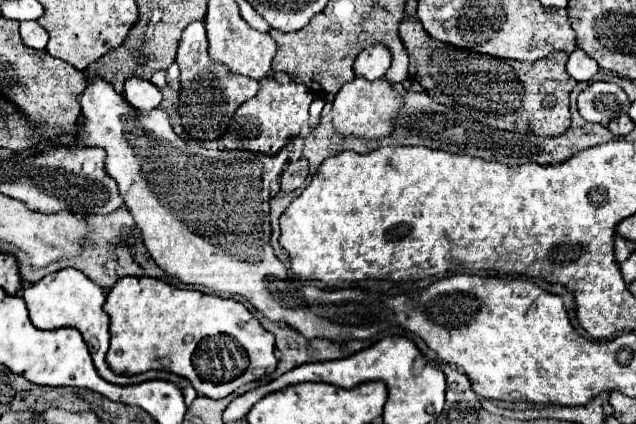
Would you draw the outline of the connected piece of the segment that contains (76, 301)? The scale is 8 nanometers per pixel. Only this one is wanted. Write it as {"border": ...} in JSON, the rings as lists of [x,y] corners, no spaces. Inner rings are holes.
{"border":[[[62,268],[60,272],[48,274],[42,280],[38,280],[36,284],[24,288],[22,294],[28,312],[30,312],[30,320],[36,328],[40,330],[52,330],[52,328],[64,328],[64,326],[72,326],[76,330],[80,330],[80,334],[84,336],[84,342],[88,344],[88,350],[92,354],[94,366],[98,370],[98,374],[112,382],[112,384],[120,384],[120,386],[128,386],[128,384],[140,384],[144,380],[148,380],[146,372],[144,374],[136,374],[136,376],[126,376],[126,374],[114,374],[110,370],[110,366],[106,364],[106,348],[110,346],[110,332],[108,332],[108,314],[102,310],[102,304],[106,302],[106,294],[104,290],[92,282],[86,274],[82,274],[76,268]]]}

